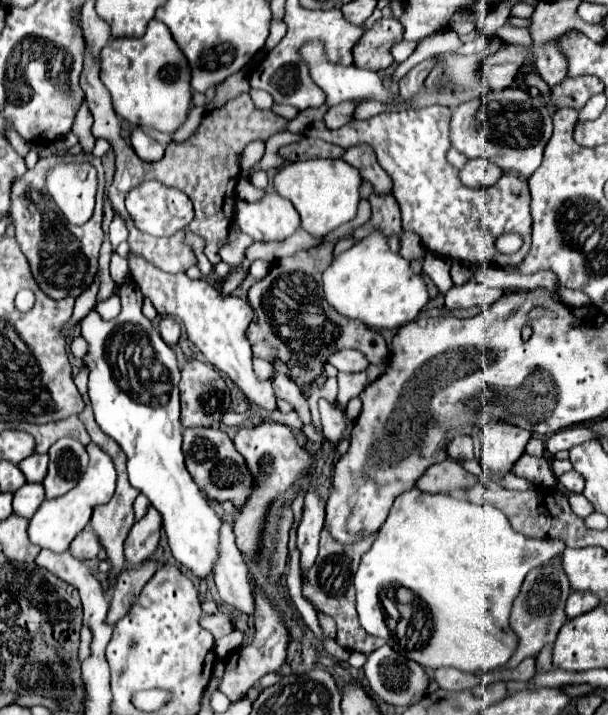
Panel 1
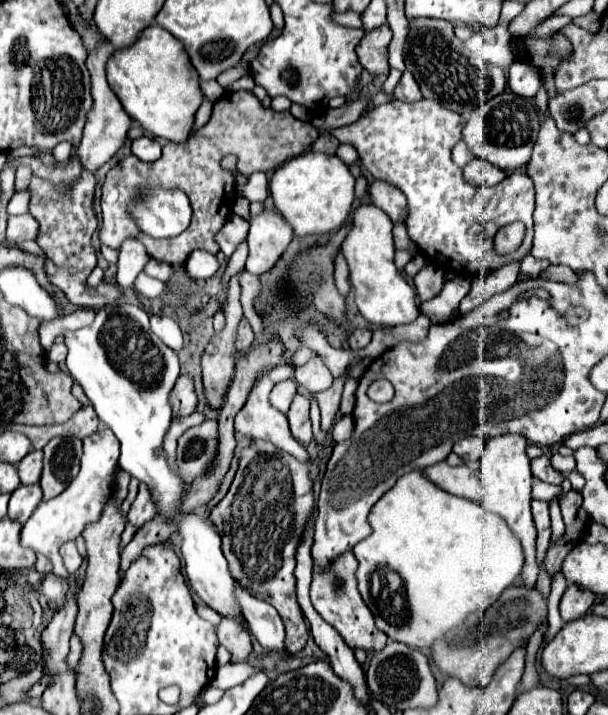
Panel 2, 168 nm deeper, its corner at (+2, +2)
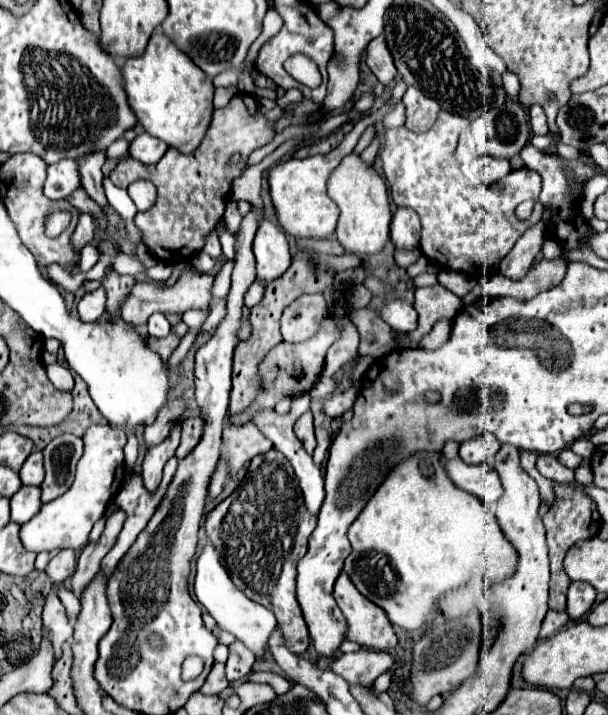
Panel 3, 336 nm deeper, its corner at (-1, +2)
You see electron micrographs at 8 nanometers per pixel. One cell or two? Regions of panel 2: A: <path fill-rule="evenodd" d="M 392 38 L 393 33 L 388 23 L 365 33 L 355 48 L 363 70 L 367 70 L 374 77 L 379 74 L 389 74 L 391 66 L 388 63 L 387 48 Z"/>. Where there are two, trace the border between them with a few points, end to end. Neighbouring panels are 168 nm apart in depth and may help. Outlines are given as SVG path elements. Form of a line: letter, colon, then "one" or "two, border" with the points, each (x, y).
A: one

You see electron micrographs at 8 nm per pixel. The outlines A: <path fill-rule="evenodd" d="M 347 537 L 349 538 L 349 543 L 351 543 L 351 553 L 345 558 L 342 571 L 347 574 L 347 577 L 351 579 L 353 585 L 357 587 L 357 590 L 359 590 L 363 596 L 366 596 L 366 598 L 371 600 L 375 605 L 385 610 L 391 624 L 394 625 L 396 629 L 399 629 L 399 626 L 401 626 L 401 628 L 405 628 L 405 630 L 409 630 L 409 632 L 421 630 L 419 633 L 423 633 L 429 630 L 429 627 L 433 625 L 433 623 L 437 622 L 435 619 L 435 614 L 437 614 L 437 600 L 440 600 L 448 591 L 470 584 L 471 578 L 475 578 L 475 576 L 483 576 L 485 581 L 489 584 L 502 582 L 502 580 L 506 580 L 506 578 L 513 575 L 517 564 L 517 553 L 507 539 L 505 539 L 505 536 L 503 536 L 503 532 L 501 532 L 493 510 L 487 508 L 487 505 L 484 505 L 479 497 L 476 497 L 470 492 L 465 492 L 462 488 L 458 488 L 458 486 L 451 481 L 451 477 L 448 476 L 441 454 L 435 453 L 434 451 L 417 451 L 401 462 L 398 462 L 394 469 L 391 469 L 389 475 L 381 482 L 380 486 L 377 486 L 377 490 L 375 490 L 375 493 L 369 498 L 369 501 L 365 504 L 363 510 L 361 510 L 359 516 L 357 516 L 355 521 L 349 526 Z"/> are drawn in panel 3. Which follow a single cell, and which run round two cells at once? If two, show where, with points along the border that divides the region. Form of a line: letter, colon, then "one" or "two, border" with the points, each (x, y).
A: one

